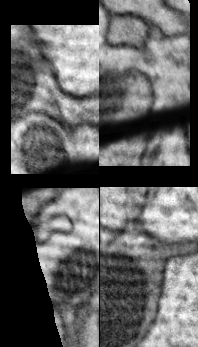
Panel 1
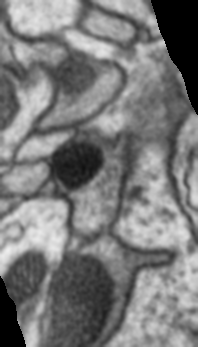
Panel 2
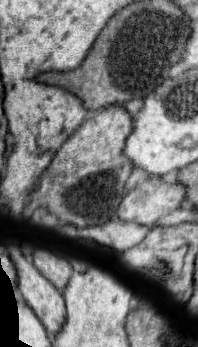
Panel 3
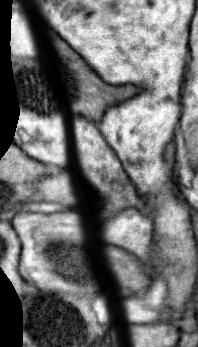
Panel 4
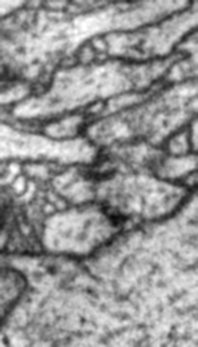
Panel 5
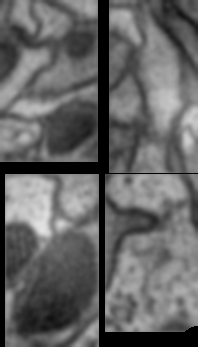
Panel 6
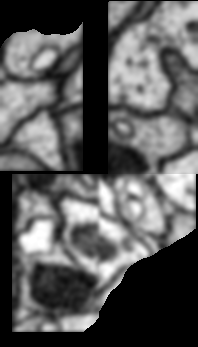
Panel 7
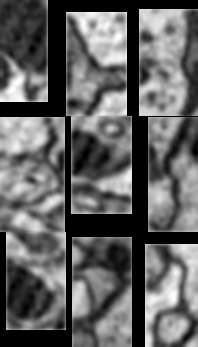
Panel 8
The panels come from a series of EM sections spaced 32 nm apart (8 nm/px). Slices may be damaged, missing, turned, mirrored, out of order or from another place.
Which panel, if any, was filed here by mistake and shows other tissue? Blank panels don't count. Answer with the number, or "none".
5

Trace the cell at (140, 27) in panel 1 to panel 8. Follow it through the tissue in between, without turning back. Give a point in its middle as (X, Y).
(171, 329)

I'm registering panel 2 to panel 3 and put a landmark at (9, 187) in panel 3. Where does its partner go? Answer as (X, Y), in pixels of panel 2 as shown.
(152, 156)

